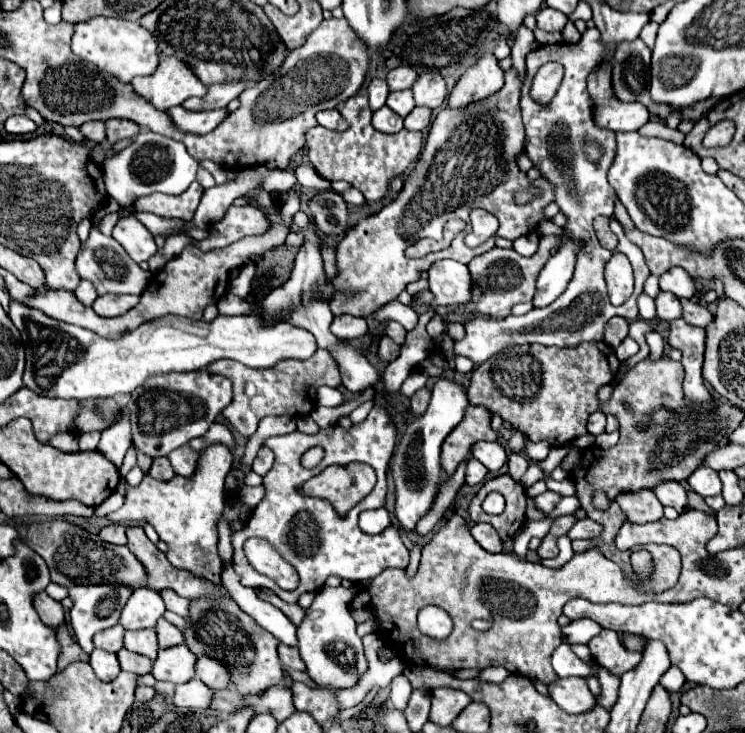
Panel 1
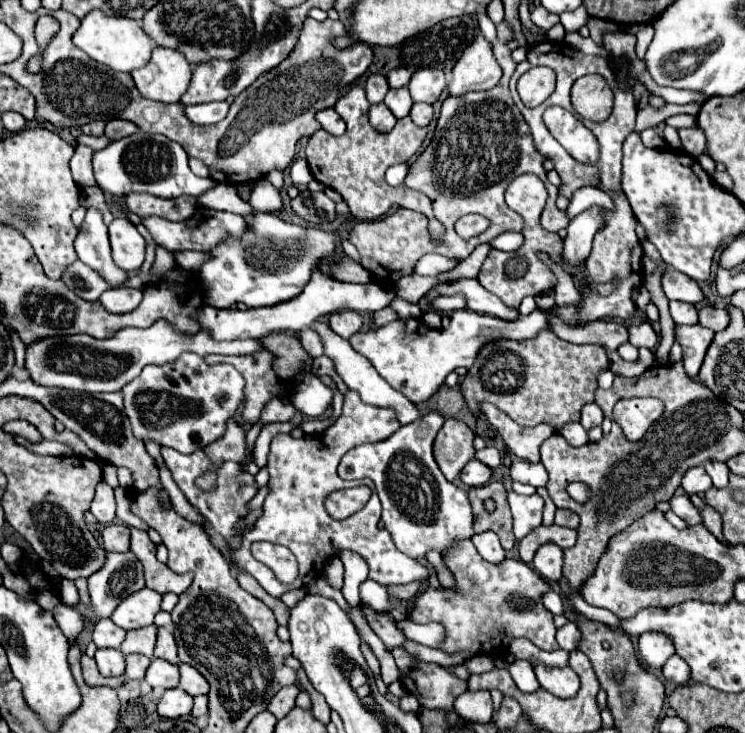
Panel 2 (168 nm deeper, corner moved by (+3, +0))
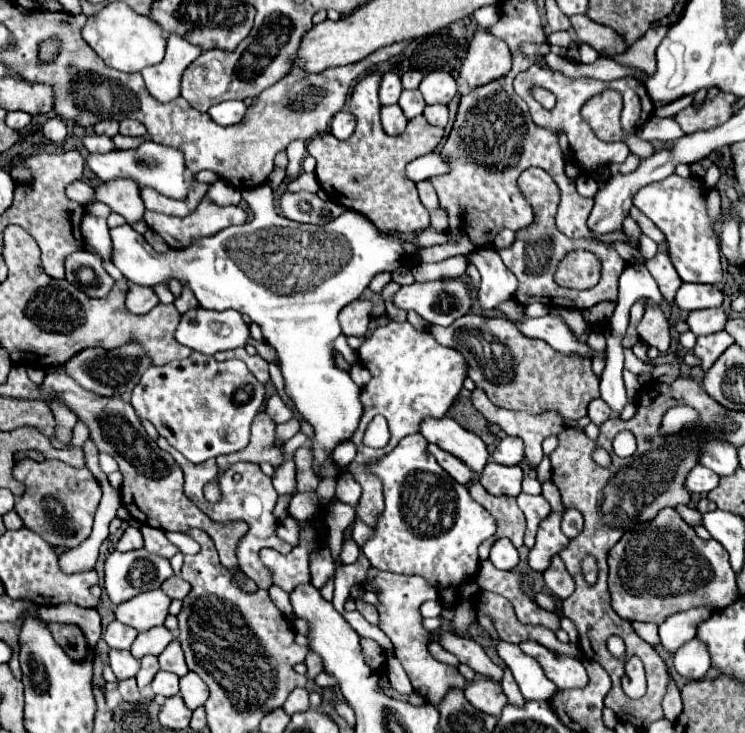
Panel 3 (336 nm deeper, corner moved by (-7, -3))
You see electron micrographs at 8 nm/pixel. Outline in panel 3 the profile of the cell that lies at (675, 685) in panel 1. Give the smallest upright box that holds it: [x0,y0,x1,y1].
[675,638,711,680]

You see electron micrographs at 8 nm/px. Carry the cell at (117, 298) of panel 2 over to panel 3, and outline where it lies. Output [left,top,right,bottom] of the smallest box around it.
[125,286,159,314]

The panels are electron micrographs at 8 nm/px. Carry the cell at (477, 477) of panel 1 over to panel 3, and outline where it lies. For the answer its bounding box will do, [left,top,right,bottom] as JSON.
[479,462,523,496]

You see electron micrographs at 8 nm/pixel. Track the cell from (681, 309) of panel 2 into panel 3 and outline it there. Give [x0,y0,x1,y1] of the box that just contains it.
[687,308,727,336]

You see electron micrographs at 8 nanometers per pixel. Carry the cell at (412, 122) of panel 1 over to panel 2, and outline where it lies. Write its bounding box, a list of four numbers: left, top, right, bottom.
[409,103,433,127]

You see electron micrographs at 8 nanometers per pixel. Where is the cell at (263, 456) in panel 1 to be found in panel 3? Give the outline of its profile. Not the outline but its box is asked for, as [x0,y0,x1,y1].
[275,418,299,442]

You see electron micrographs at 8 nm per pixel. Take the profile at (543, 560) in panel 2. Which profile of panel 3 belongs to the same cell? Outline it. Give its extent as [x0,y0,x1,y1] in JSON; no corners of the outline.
[543,554,575,598]

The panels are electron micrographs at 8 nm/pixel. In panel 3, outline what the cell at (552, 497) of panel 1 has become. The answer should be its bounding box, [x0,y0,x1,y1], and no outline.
[517,492,551,548]

